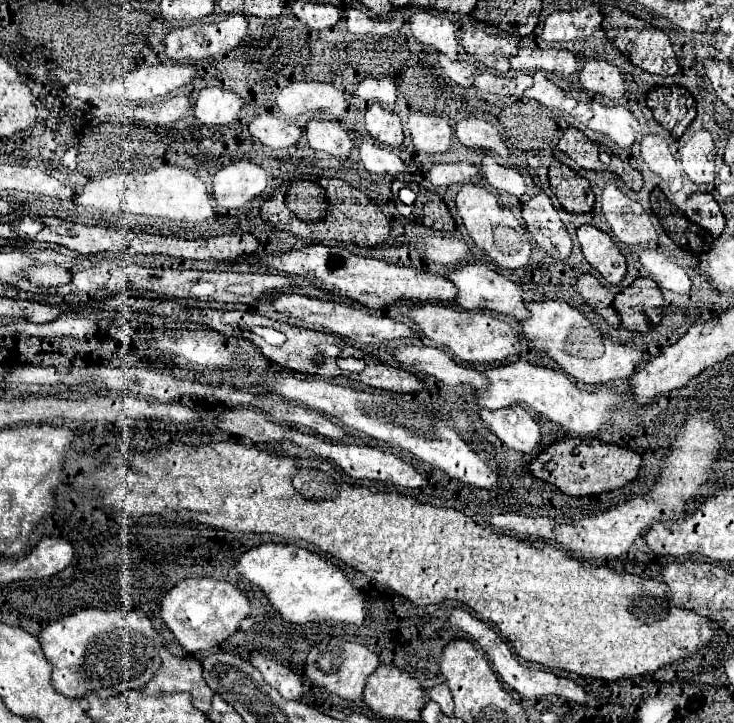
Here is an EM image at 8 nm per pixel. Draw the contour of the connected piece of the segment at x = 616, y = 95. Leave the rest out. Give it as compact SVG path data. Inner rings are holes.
M591 59L585 63L585 67L579 73L581 85L587 91L599 93L611 101L619 101L625 93L625 79L619 73L619 69L607 61Z

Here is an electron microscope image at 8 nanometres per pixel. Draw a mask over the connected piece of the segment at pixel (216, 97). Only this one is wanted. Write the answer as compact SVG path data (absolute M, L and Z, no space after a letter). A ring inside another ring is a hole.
M207 87L199 93L195 117L203 125L229 125L233 119L237 119L243 105L245 101L231 91L221 87Z

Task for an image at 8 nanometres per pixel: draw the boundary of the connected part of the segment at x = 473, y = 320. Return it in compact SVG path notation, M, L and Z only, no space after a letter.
M423 303L415 305L405 311L405 317L413 323L413 327L435 341L437 345L447 347L459 361L489 365L493 361L503 361L511 355L519 355L519 335L513 327L493 315L487 313L469 313L469 311L455 311L451 307L443 307L437 303Z

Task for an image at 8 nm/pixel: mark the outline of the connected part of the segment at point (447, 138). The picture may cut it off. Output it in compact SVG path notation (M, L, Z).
M411 113L409 119L407 119L407 133L411 135L411 141L413 141L413 147L417 151L423 151L423 153L445 153L451 145L451 125L443 119L443 117L437 117L437 115L425 115L425 113Z

